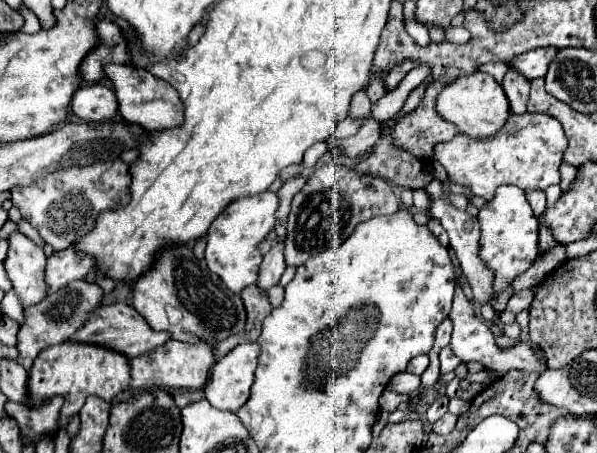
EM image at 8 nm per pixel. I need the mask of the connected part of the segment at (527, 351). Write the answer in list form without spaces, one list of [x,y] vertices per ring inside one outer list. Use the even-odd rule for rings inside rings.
[[[449,247],[449,256],[452,260],[455,275],[456,275],[456,286],[454,293],[454,305],[452,305],[452,311],[450,311],[450,319],[454,323],[454,331],[452,331],[452,351],[464,361],[478,361],[482,363],[484,367],[488,367],[490,371],[494,371],[496,377],[504,377],[510,369],[532,369],[536,365],[536,371],[544,371],[546,369],[546,361],[540,361],[534,357],[532,349],[528,343],[518,343],[516,347],[508,347],[508,349],[502,349],[502,347],[496,347],[496,337],[492,335],[492,331],[488,329],[488,325],[484,321],[480,321],[474,313],[470,313],[470,307],[464,307],[464,291],[462,291],[462,285],[460,285],[461,267],[459,261],[455,255],[454,250]]]

